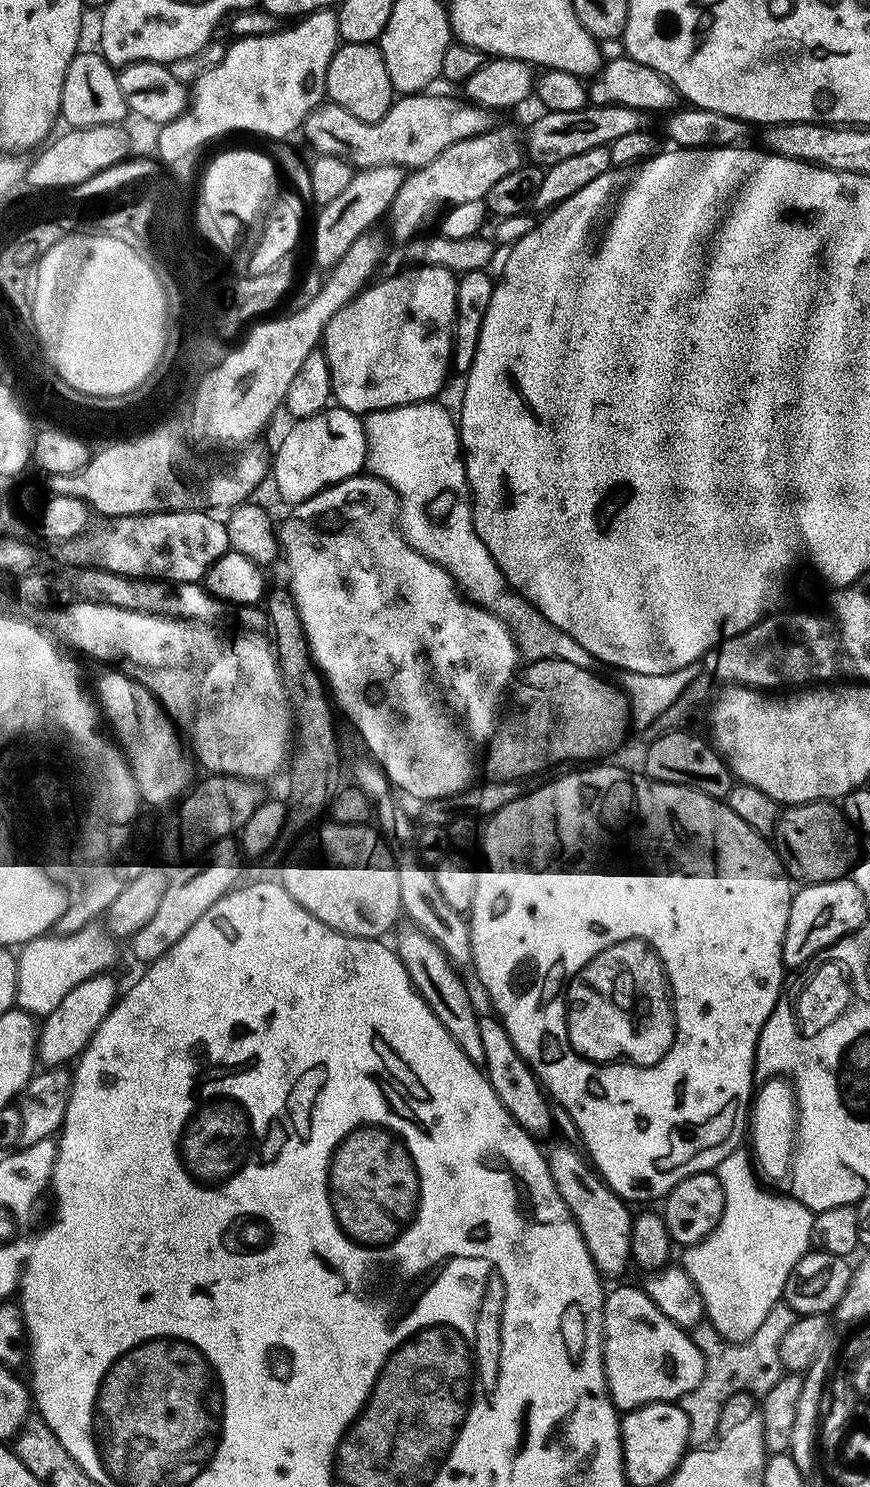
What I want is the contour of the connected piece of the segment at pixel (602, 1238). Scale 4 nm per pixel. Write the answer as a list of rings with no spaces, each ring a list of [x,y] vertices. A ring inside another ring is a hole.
[[[556,1144],[552,1149],[547,1149],[548,1169],[554,1178],[554,1186],[562,1202],[566,1202],[570,1214],[580,1227],[580,1233],[596,1271],[604,1278],[616,1276],[630,1264],[630,1230],[633,1213],[628,1212],[629,1205],[625,1201],[609,1190],[604,1179],[585,1158],[581,1149],[576,1148],[571,1148],[568,1144]]]

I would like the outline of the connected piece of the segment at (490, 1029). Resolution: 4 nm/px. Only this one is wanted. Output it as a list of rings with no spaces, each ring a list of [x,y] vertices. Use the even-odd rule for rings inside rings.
[[[495,1015],[480,1016],[478,1030],[482,1030],[482,1047],[486,1053],[486,1062],[482,1071],[487,1076],[494,1094],[498,1094],[498,1102],[506,1106],[506,1110],[518,1121],[523,1128],[533,1134],[553,1131],[552,1109],[549,1097],[541,1083],[532,1072],[532,1068],[518,1054],[514,1042],[510,1042],[510,1034],[506,1034],[504,1025]]]

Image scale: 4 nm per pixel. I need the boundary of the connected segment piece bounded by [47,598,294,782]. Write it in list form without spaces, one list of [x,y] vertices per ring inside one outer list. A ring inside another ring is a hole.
[[[76,598],[73,604],[68,604],[65,608],[56,608],[48,616],[47,627],[61,641],[65,640],[72,648],[77,648],[80,652],[85,652],[88,656],[93,656],[96,660],[113,660],[113,665],[123,666],[128,675],[143,686],[152,691],[152,695],[160,702],[161,708],[168,713],[174,721],[177,729],[188,731],[188,736],[192,739],[192,748],[196,751],[196,756],[209,769],[212,774],[221,776],[235,776],[249,782],[261,782],[268,780],[280,767],[285,767],[290,756],[290,737],[294,732],[292,705],[289,704],[288,692],[284,687],[283,674],[280,672],[277,660],[276,649],[273,641],[266,635],[259,636],[256,632],[244,632],[241,636],[227,636],[224,632],[219,632],[219,627],[210,624],[197,624],[195,620],[177,620],[171,616],[155,616],[145,612],[135,612],[126,610],[122,606],[110,606],[103,604],[100,600],[90,600],[87,598]]]

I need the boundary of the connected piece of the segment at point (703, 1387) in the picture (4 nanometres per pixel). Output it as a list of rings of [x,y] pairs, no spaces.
[[[785,1303],[776,1304],[758,1330],[741,1344],[722,1341],[720,1335],[707,1322],[701,1322],[691,1329],[692,1341],[703,1354],[705,1362],[705,1378],[701,1381],[700,1387],[693,1393],[681,1397],[678,1402],[687,1418],[688,1442],[691,1447],[705,1447],[717,1437],[721,1427],[721,1400],[733,1388],[734,1380],[742,1380],[748,1384],[754,1383],[754,1392],[758,1398],[762,1398],[777,1385],[784,1375],[782,1356],[779,1353],[780,1346],[782,1340],[787,1339],[789,1328],[797,1319],[796,1313]]]

